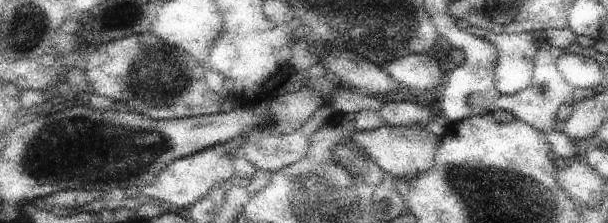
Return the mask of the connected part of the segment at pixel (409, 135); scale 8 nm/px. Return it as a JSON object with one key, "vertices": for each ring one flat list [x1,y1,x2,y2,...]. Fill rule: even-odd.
{"vertices":[[383,125,372,131,353,132,350,136,356,145,359,145,368,156,384,170,385,175,395,181,403,178,409,182,430,171,436,163,436,154,440,145,440,137,429,129,421,127,398,127]]}

